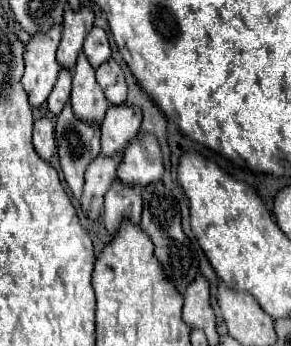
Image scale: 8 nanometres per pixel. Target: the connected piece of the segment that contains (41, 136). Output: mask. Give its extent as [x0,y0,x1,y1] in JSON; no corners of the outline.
[33,119,55,161]

